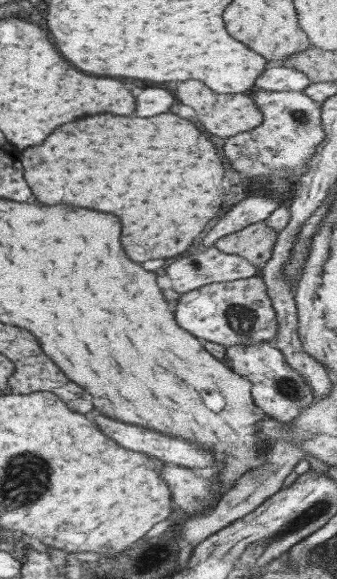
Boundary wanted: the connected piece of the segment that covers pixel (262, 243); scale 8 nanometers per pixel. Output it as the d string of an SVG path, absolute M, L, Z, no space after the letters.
M261 221L219 238L213 246L220 252L235 254L248 263L261 267L270 259L277 234Z

